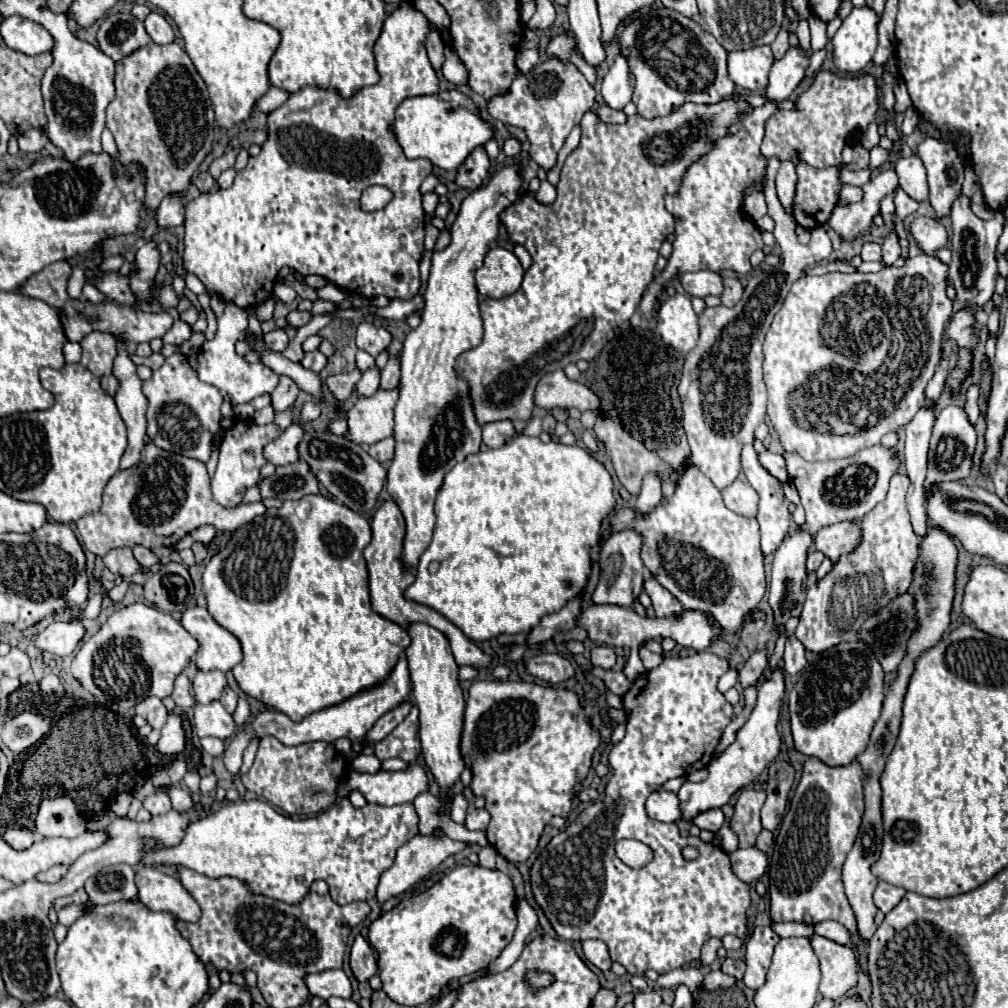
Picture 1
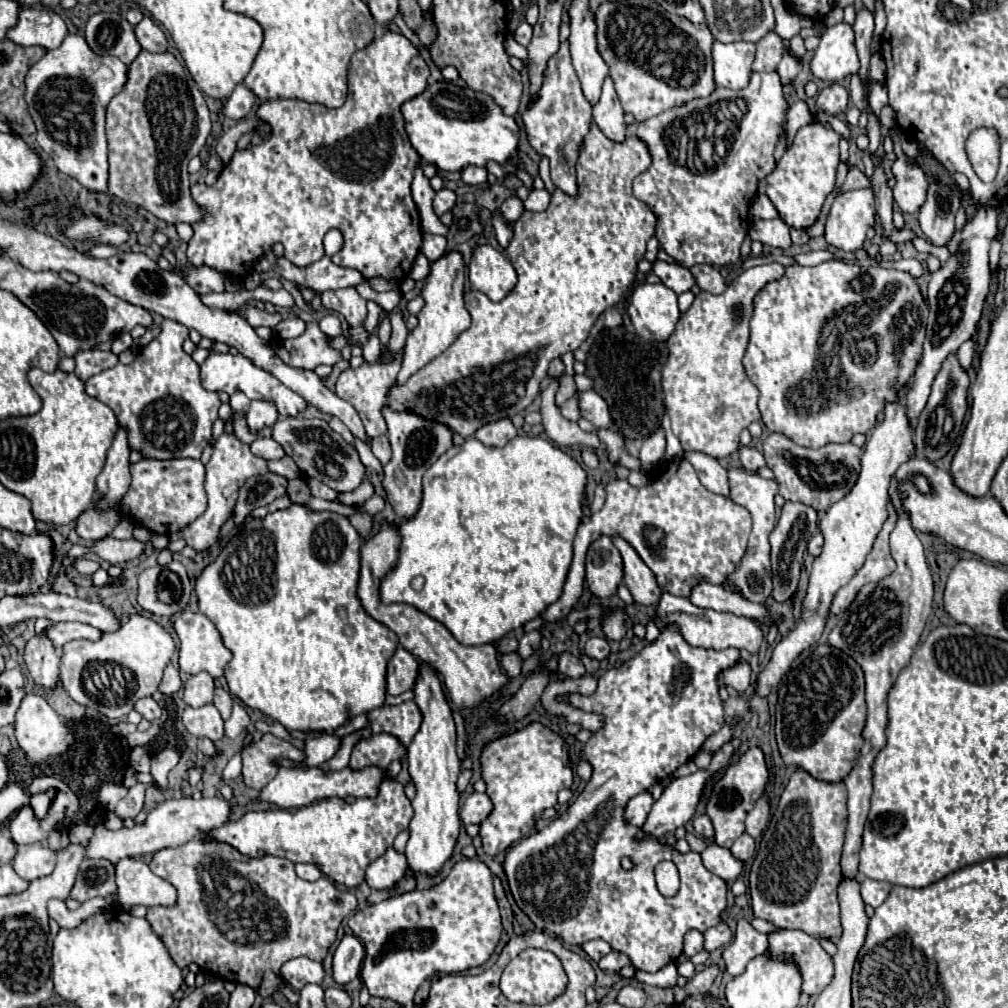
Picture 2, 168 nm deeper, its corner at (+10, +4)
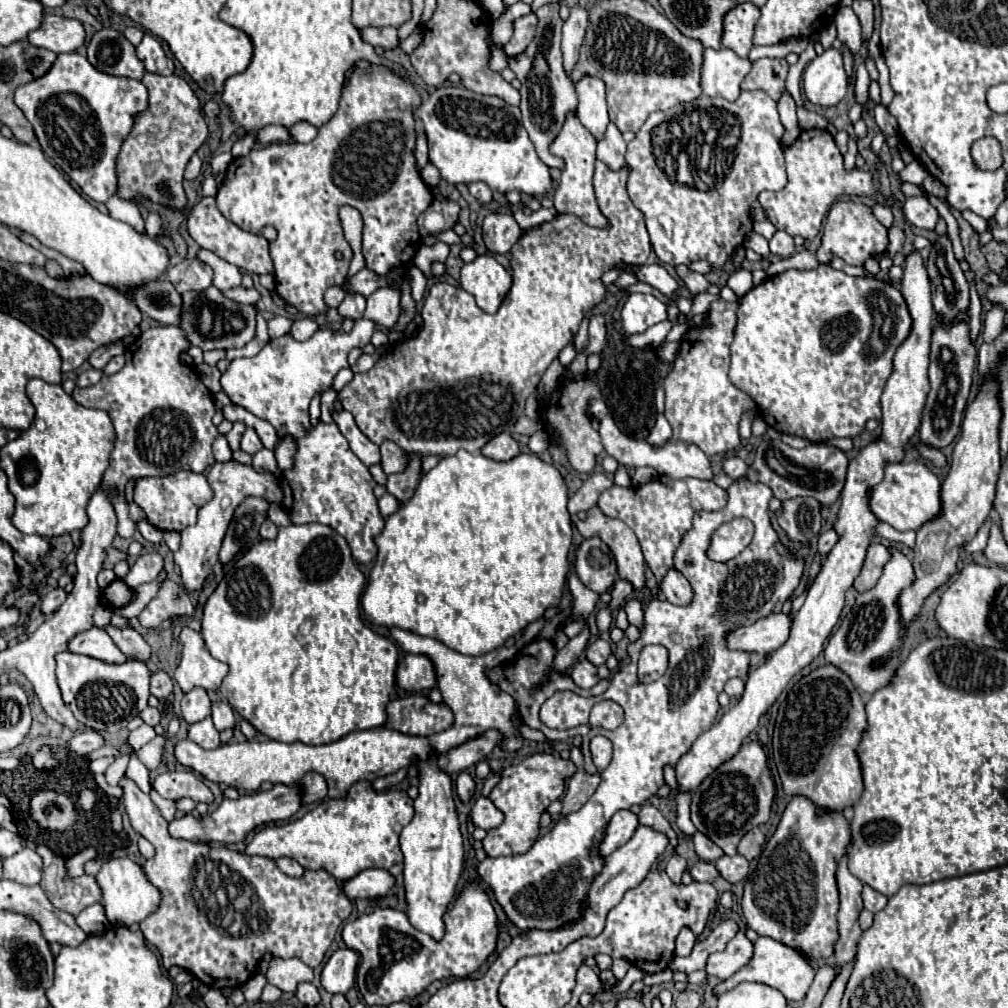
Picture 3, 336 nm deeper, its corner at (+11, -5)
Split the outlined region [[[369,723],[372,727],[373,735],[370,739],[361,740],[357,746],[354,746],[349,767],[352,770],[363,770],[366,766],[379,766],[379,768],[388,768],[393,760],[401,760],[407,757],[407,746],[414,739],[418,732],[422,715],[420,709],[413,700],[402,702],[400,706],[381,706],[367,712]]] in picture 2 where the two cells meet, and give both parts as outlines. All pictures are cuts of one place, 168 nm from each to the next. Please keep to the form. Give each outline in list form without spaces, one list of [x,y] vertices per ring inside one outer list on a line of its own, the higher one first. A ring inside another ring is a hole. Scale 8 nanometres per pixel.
[[[413,700],[402,702],[400,706],[381,706],[367,712],[373,734],[390,734],[407,747],[418,732],[422,715]]]
[[[373,734],[370,739],[361,740],[354,746],[349,767],[352,770],[363,770],[366,766],[388,768],[393,760],[407,757],[407,747],[390,734]]]

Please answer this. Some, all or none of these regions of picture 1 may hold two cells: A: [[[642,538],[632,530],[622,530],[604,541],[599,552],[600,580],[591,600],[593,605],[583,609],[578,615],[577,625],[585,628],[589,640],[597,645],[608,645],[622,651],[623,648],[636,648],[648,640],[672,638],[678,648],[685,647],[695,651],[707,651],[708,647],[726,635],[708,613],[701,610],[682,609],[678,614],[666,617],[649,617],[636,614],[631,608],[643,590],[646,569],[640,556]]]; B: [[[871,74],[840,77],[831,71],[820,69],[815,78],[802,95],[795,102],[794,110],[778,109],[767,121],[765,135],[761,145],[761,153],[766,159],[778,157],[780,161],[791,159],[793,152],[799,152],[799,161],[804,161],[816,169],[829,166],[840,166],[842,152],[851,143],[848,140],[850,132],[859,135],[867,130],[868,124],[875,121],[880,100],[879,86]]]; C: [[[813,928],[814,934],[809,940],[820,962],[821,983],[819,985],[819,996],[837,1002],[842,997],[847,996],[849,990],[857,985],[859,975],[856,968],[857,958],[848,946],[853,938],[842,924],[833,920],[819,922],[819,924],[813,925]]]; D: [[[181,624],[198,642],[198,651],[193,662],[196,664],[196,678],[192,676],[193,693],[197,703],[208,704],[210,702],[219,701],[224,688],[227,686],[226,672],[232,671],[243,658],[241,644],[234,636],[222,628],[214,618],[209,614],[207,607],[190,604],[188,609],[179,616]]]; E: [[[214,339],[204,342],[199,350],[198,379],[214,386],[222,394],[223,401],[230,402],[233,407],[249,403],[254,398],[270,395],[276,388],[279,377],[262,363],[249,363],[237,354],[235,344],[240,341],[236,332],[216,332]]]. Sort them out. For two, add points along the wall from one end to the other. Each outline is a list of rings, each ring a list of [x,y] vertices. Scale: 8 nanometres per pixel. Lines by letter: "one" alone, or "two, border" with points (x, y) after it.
A: two, border (593, 604), (614, 603), (630, 607)
B: one
C: two, border (814, 933), (827, 937), (837, 943), (847, 945)
D: two, border (196, 670), (219, 669), (224, 673)
E: one

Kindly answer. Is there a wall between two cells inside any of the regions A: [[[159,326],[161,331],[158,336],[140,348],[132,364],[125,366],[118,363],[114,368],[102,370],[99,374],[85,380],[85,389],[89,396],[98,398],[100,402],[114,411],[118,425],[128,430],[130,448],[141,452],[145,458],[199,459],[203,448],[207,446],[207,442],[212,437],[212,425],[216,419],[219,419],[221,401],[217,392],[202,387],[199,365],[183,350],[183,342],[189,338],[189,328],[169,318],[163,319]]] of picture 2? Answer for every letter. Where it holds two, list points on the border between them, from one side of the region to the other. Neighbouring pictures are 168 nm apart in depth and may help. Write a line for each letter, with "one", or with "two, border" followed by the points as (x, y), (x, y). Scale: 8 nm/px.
A: one

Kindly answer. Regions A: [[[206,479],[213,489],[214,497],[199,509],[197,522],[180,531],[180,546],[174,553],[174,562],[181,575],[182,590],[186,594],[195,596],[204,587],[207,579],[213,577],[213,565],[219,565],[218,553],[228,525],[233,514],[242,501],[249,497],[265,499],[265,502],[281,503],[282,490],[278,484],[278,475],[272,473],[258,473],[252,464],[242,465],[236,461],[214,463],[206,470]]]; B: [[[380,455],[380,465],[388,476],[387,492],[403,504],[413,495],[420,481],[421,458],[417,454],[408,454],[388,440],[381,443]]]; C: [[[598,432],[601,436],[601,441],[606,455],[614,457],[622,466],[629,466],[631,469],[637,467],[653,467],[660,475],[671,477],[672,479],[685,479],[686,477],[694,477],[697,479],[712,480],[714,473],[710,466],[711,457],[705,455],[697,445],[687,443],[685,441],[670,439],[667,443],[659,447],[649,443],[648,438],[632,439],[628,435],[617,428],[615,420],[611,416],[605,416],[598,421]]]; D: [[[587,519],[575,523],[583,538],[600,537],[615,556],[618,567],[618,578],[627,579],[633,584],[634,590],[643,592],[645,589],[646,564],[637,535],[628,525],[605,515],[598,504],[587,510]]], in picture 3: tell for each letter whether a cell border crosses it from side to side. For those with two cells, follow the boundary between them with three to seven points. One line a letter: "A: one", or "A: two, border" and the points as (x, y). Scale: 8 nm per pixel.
A: one
B: two, border (410, 454), (408, 463), (402, 471), (387, 475)
C: one
D: one

